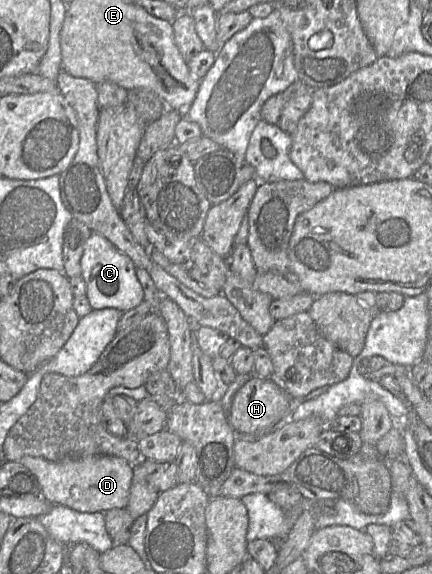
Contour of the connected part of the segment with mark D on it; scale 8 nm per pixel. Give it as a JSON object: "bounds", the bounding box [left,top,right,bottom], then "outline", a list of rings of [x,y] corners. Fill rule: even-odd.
{"bounds":[18,455,134,513],"outline":[[[95,455],[49,461],[42,457],[24,456],[18,462],[35,475],[41,496],[53,505],[86,513],[106,513],[111,509],[126,508],[128,505],[134,465],[120,457]]]}

